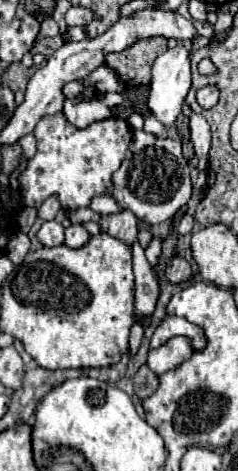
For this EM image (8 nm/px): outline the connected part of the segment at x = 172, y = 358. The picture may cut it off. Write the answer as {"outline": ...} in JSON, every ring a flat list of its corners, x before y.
{"outline":[[172,337,168,339,164,345,160,345,158,349,152,349,148,353,148,367,156,373,162,375,168,369,176,369,180,365,180,359,188,359,192,357,194,349,190,345,188,337]]}

